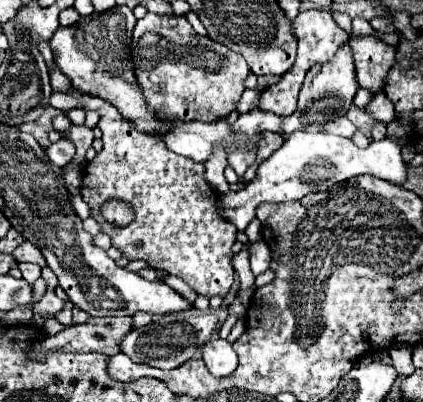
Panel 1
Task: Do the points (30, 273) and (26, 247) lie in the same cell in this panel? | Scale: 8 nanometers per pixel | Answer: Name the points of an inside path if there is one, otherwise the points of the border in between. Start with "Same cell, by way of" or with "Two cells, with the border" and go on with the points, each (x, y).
Two cells, with the border (18, 263), (35, 263), (40, 265), (41, 268)

